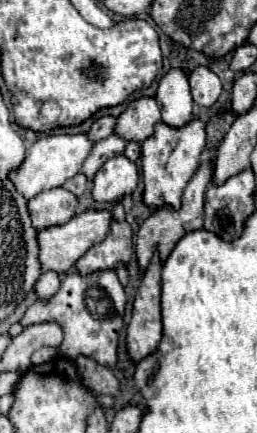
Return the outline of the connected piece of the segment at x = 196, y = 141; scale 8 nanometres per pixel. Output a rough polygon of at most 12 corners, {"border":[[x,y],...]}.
{"border":[[202,121],[142,143],[144,205],[180,209],[206,147]]}

